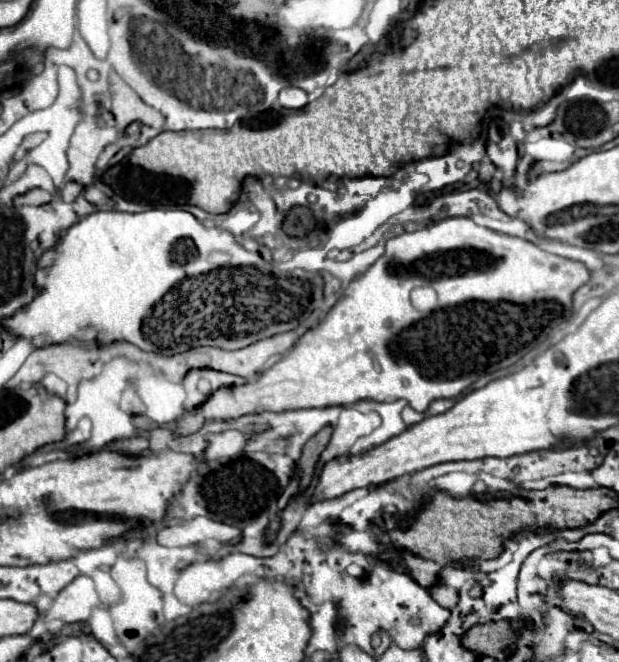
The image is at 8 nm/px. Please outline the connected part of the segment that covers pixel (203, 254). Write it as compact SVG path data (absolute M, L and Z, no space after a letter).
M147 209L141 213L123 213L123 211L95 211L83 219L79 219L77 223L73 223L67 231L59 231L57 233L57 241L53 247L49 247L47 251L43 251L43 255L39 255L39 263L37 263L37 271L35 271L35 283L33 287L37 289L37 295L31 303L27 303L27 307L21 307L19 311L15 311L15 315L11 315L11 319L3 319L3 329L11 331L11 335L19 337L19 339L27 339L33 345L41 347L41 345L53 345L53 343L67 343L71 339L77 339L81 335L85 335L87 331L95 331L95 345L103 347L115 341L127 341L133 343L135 347L143 349L143 351L153 351L165 357L171 355L179 355L185 353L189 349L197 349L197 347L217 347L223 351L235 351L235 349L243 349L249 347L261 339L273 337L277 333L285 333L295 329L303 319L307 319L313 311L313 293L315 293L315 307L319 303L319 295L323 291L325 281L319 279L317 275L313 275L311 271L305 269L293 269L293 271L283 271L277 263L273 261L265 261L261 255L257 255L255 251L249 251L243 247L243 243L239 243L235 239L235 235L227 229L219 229L213 225L205 225L203 221L199 221L195 215L191 215L189 211L181 211L181 209Z

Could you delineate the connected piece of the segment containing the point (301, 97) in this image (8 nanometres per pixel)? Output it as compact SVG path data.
M285 87L281 93L279 93L279 105L281 107L287 107L287 109L301 109L309 103L307 99L307 93L299 87Z

